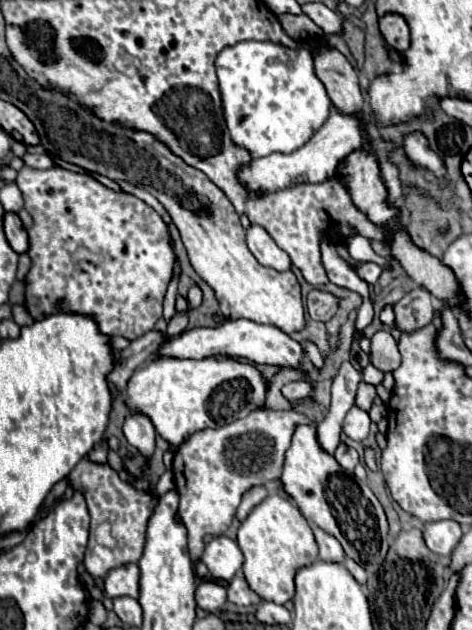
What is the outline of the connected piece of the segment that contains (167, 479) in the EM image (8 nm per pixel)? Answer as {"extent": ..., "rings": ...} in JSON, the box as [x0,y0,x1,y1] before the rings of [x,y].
{"extent":[156,472,176,494],"rings":[[[164,472],[164,474],[160,476],[158,484],[156,484],[156,492],[158,492],[158,494],[164,494],[164,492],[174,490],[174,488],[176,488],[176,484],[174,484],[174,474],[172,474],[172,472]]]}

